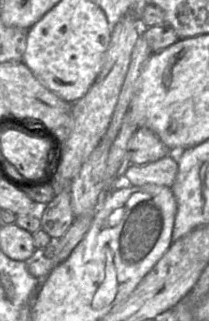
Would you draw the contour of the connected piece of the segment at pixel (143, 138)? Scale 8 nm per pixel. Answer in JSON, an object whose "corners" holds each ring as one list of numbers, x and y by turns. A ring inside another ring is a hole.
{"corners":[[141,127,127,144,130,164,144,165,155,162,173,153,150,129]]}

